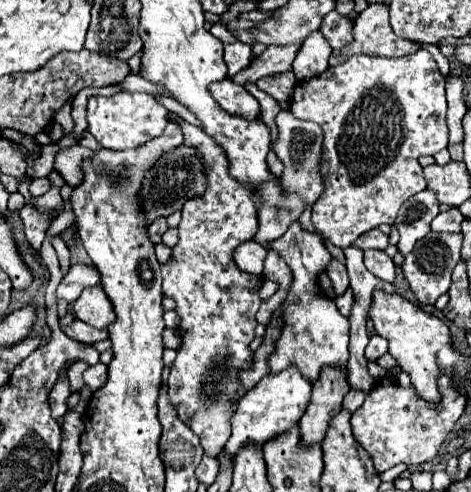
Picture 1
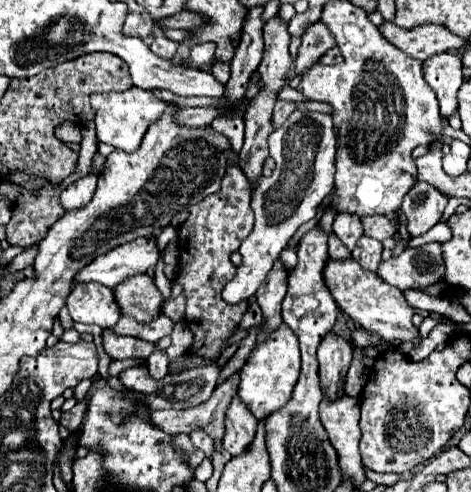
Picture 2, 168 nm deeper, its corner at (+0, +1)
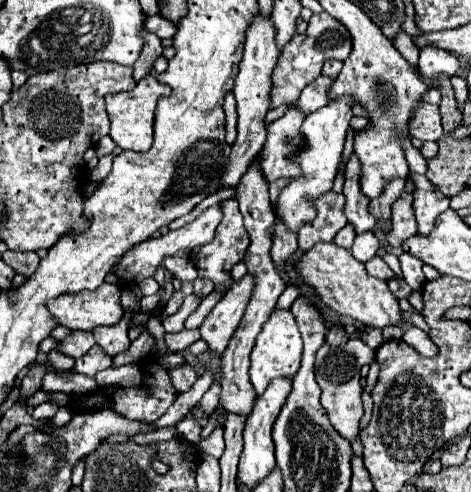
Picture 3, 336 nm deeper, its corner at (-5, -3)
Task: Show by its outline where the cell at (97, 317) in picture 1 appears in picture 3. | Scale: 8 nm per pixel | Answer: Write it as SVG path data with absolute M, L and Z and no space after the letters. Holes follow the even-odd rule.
M103 282L97 290L63 294L47 302L49 312L61 326L91 332L97 326L113 326L123 318L121 288Z

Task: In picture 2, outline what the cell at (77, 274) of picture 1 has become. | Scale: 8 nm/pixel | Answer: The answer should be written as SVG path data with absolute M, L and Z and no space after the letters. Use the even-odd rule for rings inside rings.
M136 238L94 258L86 268L82 268L82 272L78 272L76 282L98 282L108 288L114 288L124 278L144 272L152 268L156 262L158 262L156 240Z

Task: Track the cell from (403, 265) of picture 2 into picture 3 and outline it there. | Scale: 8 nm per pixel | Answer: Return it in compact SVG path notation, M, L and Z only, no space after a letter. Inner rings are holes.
M373 256L367 264L365 264L365 270L375 276L375 278L381 278L381 280L389 280L389 278L395 278L395 274L391 272L391 268L383 262L381 256Z

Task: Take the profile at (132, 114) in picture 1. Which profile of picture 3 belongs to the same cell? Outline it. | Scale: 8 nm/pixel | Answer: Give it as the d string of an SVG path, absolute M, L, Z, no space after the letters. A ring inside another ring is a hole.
M153 74L139 80L137 86L131 92L121 92L115 96L105 96L107 114L111 120L111 132L109 136L121 150L133 150L133 152L147 152L153 142L153 120L155 120L155 108L161 96L171 94L171 88L161 84Z

